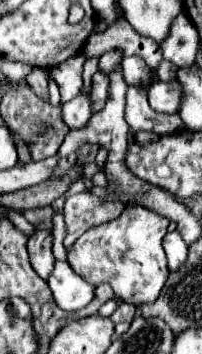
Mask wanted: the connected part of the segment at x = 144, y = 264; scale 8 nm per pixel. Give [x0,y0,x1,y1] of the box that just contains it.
[67,204,169,306]

